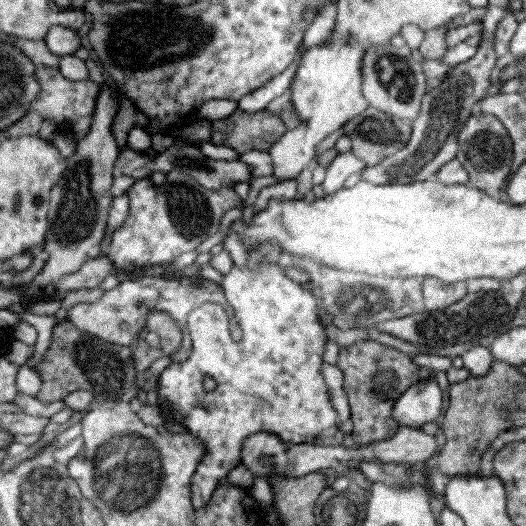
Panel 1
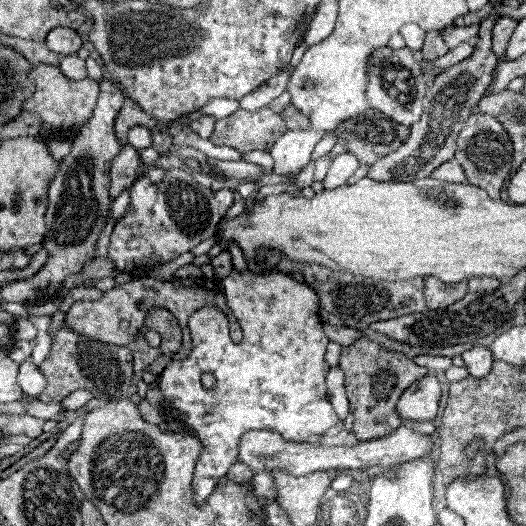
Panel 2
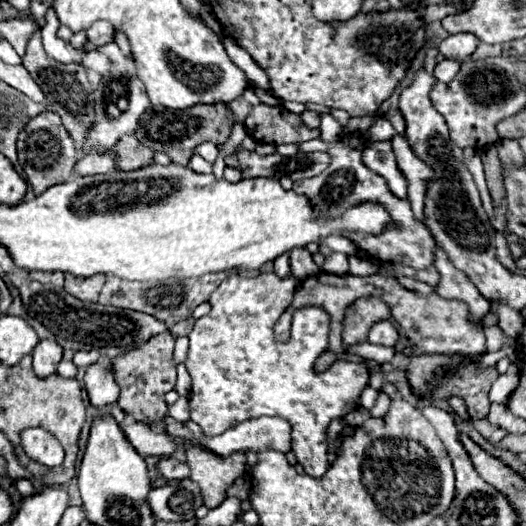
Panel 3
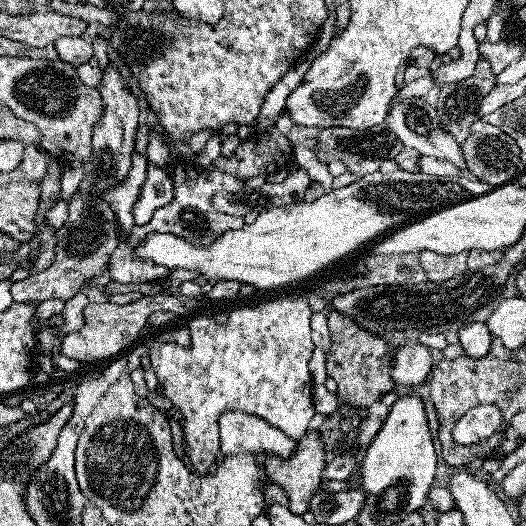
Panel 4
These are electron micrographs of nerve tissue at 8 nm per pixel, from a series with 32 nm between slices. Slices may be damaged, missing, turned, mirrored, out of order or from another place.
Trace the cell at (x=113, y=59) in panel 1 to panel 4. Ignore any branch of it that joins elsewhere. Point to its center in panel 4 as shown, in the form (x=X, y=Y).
(x=188, y=71)

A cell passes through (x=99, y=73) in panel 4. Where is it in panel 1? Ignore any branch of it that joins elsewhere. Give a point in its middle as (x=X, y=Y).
(x=71, y=67)

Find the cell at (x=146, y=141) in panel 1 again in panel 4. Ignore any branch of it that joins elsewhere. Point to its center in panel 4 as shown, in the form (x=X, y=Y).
(x=160, y=155)

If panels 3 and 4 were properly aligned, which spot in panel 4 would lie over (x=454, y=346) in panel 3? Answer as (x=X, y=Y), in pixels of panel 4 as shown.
(x=92, y=348)

